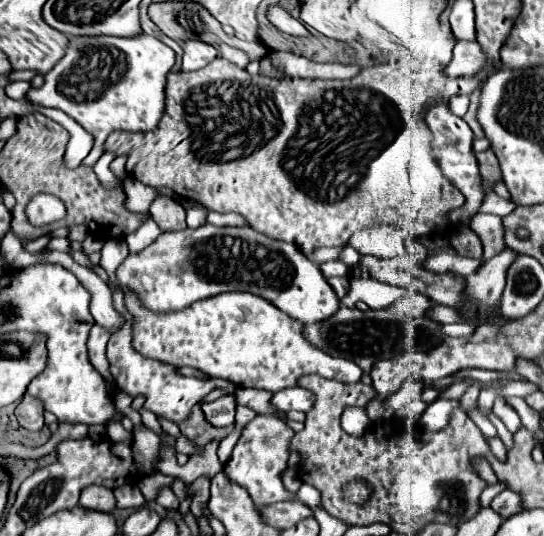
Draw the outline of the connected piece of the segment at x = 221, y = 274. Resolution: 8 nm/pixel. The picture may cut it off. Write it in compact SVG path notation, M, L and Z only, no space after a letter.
M203 224L195 230L187 228L181 232L163 232L151 246L147 246L139 254L131 254L117 268L117 282L133 288L141 302L155 312L175 312L187 308L197 300L205 300L209 296L217 296L221 292L251 292L269 300L273 306L281 308L287 316L299 322L321 322L331 318L339 308L339 298L335 290L329 286L319 266L313 264L295 244L277 242L261 232L251 228L233 228L233 226L211 226Z

